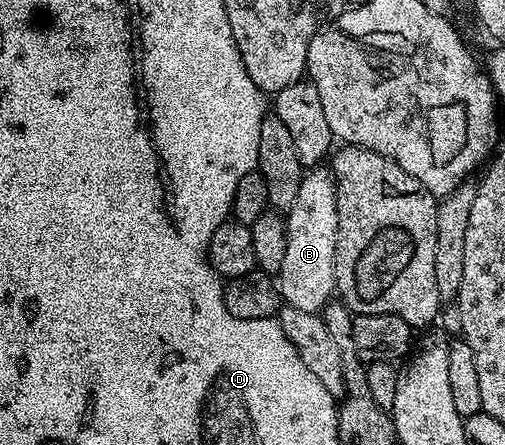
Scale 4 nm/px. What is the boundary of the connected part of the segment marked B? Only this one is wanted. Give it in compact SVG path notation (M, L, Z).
M327 167L305 171L298 198L287 209L286 259L278 273L280 299L289 308L323 313L336 292L336 239L338 238L338 202L336 181Z

